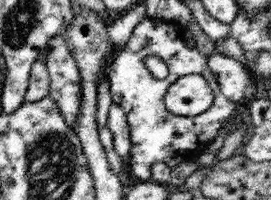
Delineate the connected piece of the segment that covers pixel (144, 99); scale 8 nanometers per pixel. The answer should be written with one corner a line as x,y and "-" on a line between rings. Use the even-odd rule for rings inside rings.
146,17
141,20
133,29
130,39
123,47
122,51
113,59
109,65
109,90
113,103
117,103
124,111
127,122
130,126
130,139
132,147
130,149
130,173
140,178
142,183
151,181
151,167
153,163
164,162
170,168
176,168
180,163
188,161
196,161
198,153
208,147
208,144
218,135
218,131
222,127
222,123
226,119
231,119
234,113
235,102
230,101
226,96
222,95
220,86
211,72
210,66
207,64
207,58
198,50
192,37
192,34
185,25
173,23
172,21
163,20
162,18
-
155,55
161,57
168,66
169,74
163,79
155,79
148,70
148,66
144,64
144,59
-
184,75
201,75
210,86
214,99
212,105
202,113
186,117
174,115
168,111
164,101
166,91
172,83
176,83
176,79
184,77

